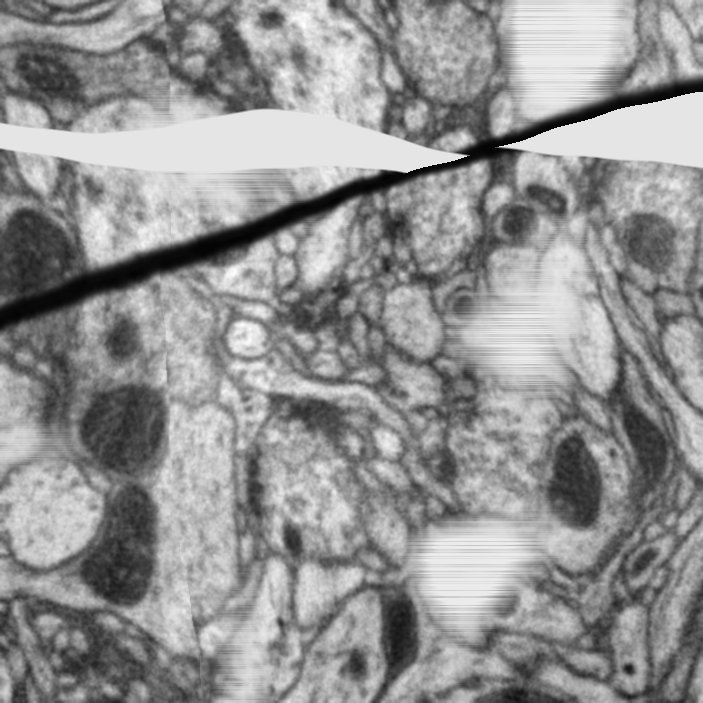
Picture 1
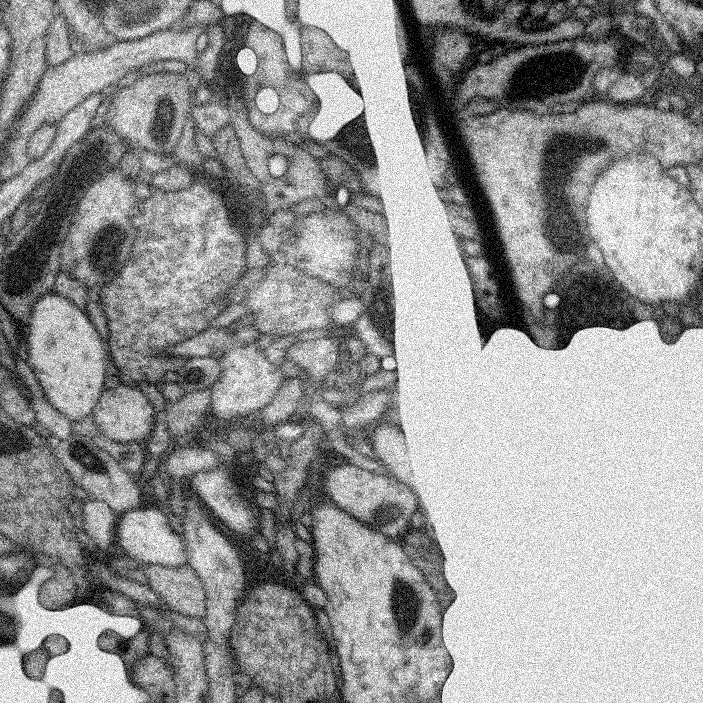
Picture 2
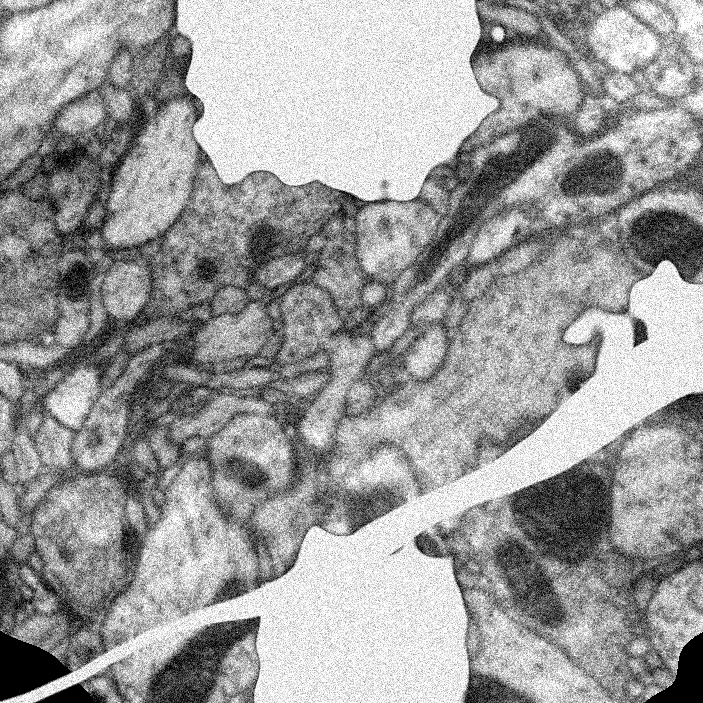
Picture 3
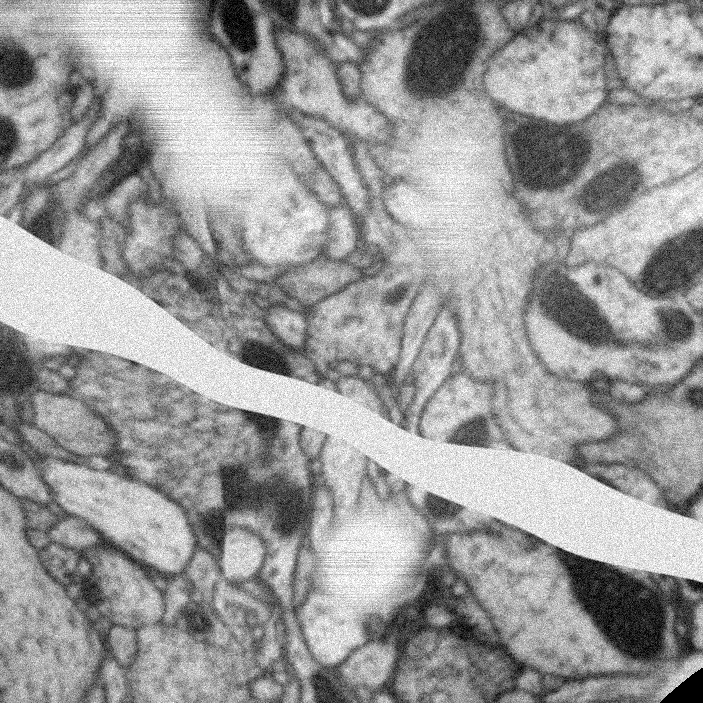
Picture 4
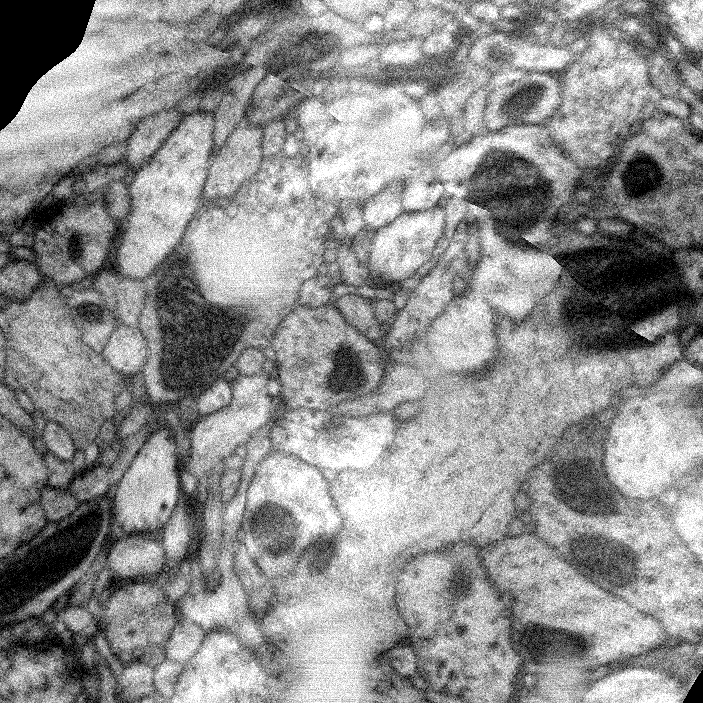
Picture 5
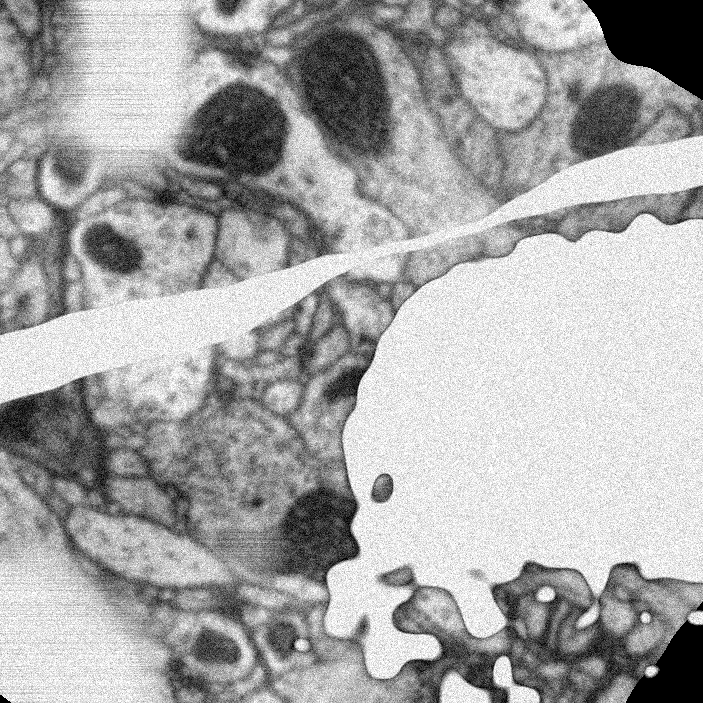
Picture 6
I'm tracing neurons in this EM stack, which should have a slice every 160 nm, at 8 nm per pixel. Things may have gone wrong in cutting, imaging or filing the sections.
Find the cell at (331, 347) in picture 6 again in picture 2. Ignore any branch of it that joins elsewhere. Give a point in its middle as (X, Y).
(292, 304)

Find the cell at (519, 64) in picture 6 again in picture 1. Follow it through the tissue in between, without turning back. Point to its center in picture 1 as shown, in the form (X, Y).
(42, 509)

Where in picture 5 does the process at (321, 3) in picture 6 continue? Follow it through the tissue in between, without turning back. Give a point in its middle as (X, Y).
(698, 272)

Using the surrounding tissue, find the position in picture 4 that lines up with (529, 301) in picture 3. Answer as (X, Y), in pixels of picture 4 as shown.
(388, 123)

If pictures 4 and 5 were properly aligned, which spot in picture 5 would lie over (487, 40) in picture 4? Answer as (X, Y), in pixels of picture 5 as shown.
(665, 324)

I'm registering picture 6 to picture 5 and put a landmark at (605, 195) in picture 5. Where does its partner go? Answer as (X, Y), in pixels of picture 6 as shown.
(239, 40)

